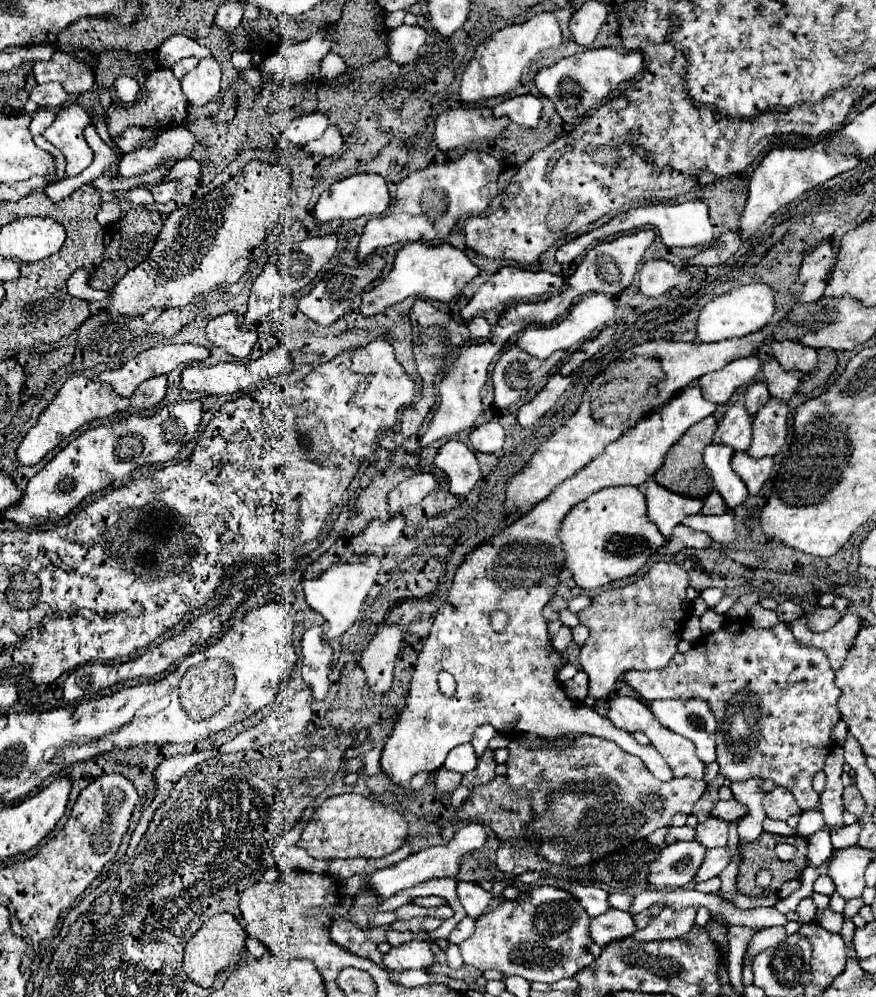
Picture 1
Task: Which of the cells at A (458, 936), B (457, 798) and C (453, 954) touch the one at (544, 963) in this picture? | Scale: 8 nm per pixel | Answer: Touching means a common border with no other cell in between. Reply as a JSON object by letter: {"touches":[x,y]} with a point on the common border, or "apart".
{"A":{"touches":[471,935]},"B":"apart","C":{"touches":[460,954]}}

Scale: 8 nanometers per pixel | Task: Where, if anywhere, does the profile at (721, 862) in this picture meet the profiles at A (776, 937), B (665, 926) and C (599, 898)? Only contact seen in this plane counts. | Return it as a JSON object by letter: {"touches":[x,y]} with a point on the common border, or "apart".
{"A":"apart","B":"apart","C":"apart"}

